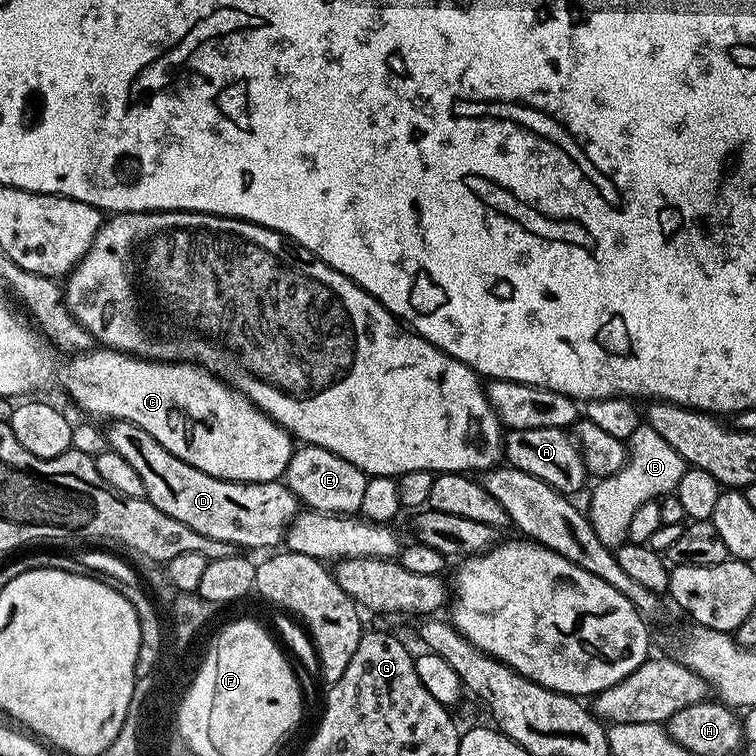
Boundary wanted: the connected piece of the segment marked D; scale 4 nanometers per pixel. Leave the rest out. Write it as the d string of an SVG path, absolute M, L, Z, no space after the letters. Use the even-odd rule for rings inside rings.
M117 420L109 423L106 428L106 435L108 438L108 447L111 451L122 454L122 458L126 458L126 462L130 462L132 469L138 473L138 478L142 478L142 486L144 487L144 496L154 506L158 506L158 510L162 510L162 514L170 514L170 518L178 518L178 522L186 522L186 526L190 526L190 530L194 530L198 534L206 534L206 538L218 538L218 542L226 542L227 544L235 546L240 550L252 550L248 548L268 548L264 550L272 550L283 541L284 534L288 530L290 521L297 516L298 513L298 497L295 492L288 489L287 484L280 480L271 480L270 482L262 482L261 484L249 484L238 480L219 480L210 474L206 474L202 470L198 470L194 466L190 466L186 462L182 462L182 458L178 458L174 454L170 454L170 450L166 450L166 446L162 446L162 442L158 442L150 434L146 434L146 430L142 430L142 426L134 426L125 420Z

